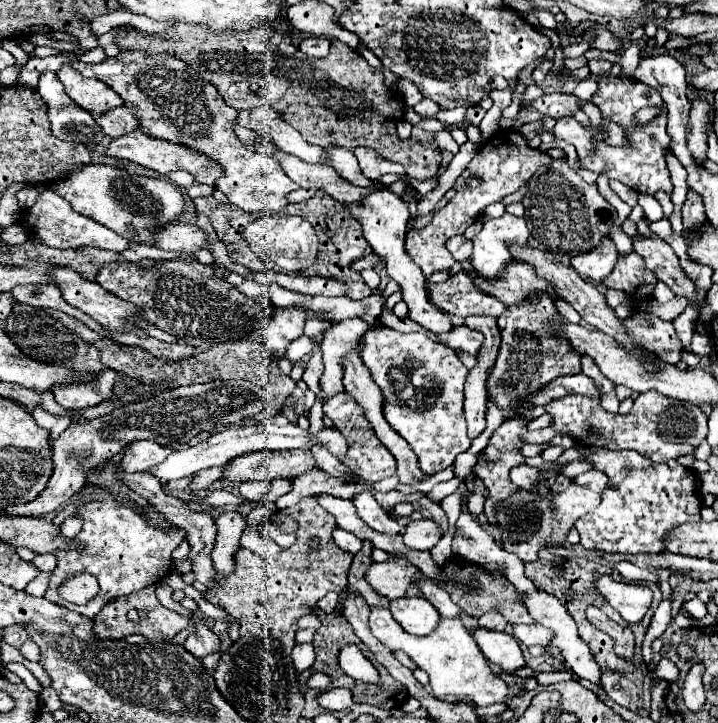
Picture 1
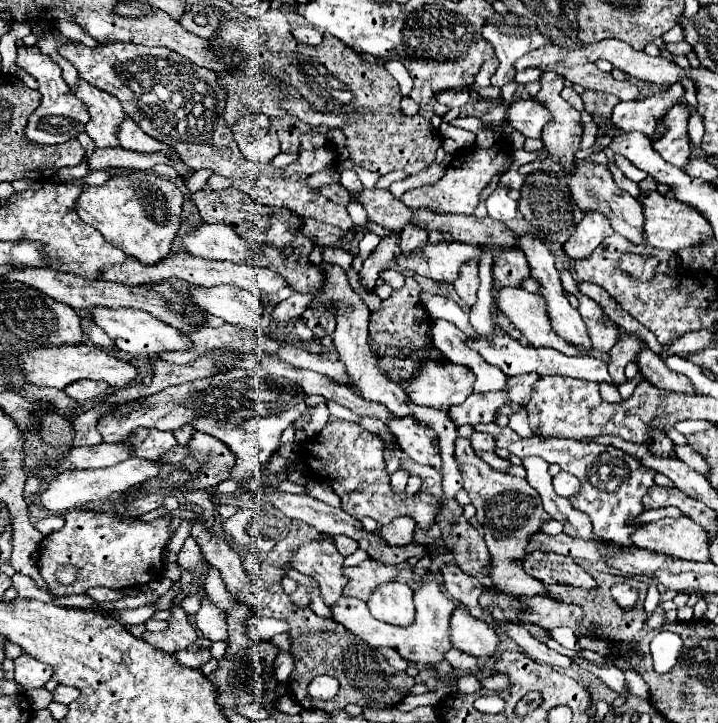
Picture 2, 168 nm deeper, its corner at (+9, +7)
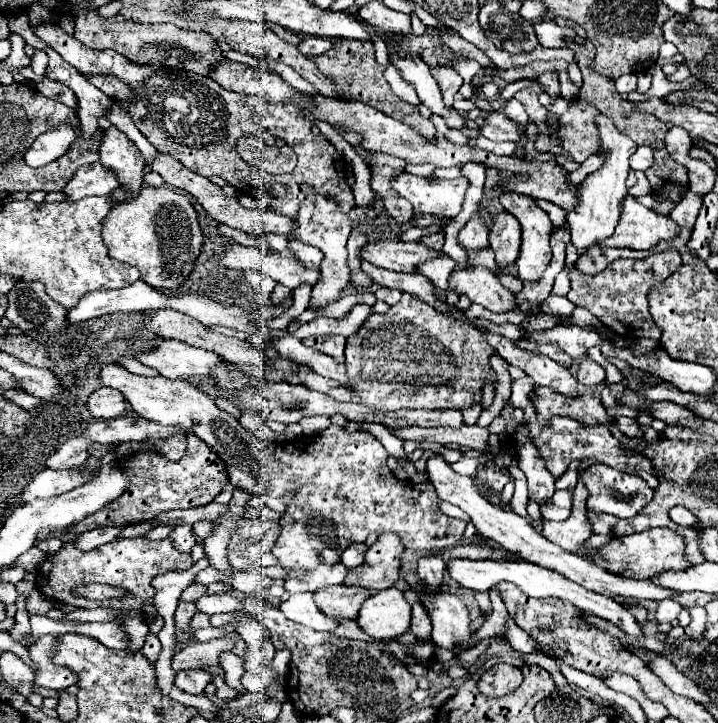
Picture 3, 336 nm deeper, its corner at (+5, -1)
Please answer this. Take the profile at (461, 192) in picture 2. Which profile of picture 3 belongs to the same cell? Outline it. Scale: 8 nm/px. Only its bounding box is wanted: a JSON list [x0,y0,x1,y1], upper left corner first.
[391,173,469,217]

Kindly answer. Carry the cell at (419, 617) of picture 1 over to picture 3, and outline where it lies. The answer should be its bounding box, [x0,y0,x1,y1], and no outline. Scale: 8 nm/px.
[355,587,411,639]

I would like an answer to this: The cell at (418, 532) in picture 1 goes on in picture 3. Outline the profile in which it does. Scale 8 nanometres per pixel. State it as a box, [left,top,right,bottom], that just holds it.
[343,535,405,593]

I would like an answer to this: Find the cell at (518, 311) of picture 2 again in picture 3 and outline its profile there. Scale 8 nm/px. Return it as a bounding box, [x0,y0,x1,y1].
[449,267,515,313]

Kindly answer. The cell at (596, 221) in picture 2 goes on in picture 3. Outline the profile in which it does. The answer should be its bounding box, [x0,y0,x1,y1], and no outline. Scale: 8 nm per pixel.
[567,115,637,249]

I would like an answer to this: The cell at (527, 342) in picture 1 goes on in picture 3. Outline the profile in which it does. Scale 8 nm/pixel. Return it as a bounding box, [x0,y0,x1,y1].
[489,213,521,267]

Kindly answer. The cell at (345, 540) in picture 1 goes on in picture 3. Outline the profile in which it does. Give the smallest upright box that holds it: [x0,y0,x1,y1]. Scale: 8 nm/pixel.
[341,543,367,569]

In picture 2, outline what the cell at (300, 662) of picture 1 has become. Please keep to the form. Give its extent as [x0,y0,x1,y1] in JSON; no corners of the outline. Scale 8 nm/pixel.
[275,651,295,681]

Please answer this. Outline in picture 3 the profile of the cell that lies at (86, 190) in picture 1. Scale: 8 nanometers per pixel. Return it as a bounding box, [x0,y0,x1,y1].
[103,187,203,291]

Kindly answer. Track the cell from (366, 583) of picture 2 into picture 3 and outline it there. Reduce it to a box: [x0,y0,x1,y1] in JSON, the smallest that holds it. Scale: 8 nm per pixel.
[315,585,369,619]

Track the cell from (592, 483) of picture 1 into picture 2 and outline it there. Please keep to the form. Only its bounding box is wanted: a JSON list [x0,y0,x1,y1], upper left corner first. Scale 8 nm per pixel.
[553,471,581,497]

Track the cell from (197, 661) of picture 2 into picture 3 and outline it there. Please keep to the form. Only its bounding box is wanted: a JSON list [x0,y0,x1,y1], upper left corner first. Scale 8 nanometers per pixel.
[175,669,211,695]

